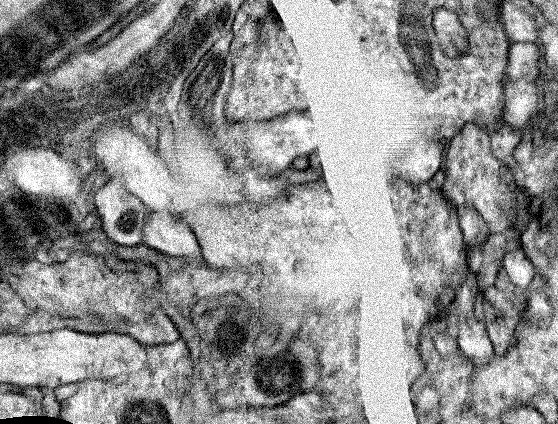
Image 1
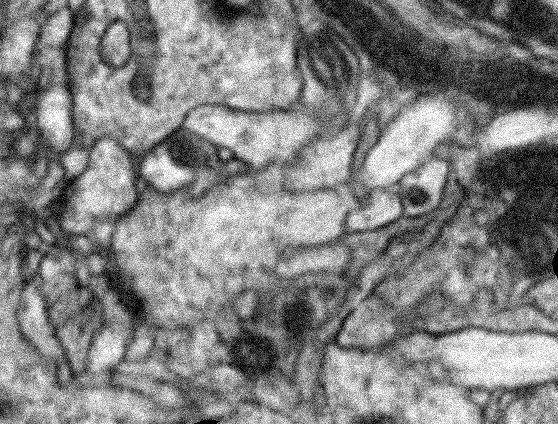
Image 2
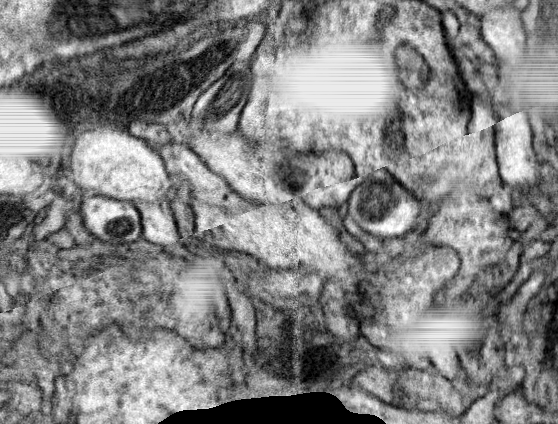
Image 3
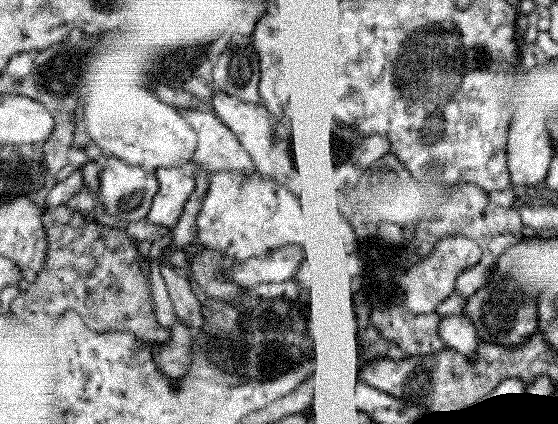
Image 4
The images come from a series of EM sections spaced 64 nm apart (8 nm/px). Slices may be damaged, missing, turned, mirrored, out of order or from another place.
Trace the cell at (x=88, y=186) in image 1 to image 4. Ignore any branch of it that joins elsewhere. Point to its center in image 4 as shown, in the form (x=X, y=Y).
(x=60, y=195)

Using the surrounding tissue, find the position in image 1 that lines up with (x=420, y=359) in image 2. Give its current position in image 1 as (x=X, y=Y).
(x=110, y=354)

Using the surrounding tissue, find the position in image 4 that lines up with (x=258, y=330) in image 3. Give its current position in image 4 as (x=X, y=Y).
(x=205, y=325)

